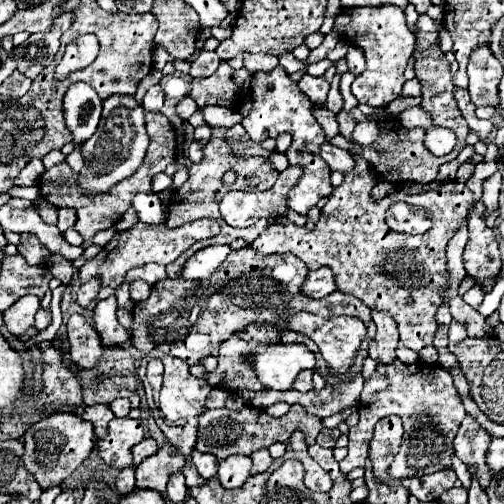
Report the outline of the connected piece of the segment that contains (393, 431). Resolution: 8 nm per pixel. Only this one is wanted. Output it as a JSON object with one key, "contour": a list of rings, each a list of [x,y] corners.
{"contour":[[[388,416],[382,418],[376,424],[374,430],[374,438],[370,444],[370,458],[372,458],[372,468],[374,468],[374,476],[380,482],[390,484],[388,478],[388,466],[392,464],[392,458],[398,454],[400,450],[400,442],[402,442],[402,420],[398,416]]]}

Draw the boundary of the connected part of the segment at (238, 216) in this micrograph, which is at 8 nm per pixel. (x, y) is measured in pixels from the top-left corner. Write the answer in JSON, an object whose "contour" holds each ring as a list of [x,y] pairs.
{"contour":[[[288,166],[266,192],[228,192],[220,202],[222,218],[228,225],[237,228],[250,226],[254,218],[284,218],[288,192],[300,180],[300,174],[300,166]]]}

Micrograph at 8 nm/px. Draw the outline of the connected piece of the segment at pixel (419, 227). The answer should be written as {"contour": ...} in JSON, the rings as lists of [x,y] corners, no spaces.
{"contour":[[[394,202],[386,212],[386,222],[392,230],[404,234],[424,234],[432,226],[426,208],[412,206],[406,202]]]}

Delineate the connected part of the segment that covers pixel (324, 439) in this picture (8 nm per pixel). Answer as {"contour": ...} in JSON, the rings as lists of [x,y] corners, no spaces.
{"contour":[[[322,428],[320,434],[318,434],[318,440],[316,440],[316,442],[318,442],[322,448],[334,448],[338,438],[340,438],[340,430],[338,430],[338,428],[334,428],[334,430],[330,430],[330,428]]]}

